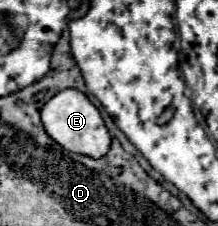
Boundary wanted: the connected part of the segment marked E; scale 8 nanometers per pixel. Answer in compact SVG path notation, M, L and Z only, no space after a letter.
M63 89L53 95L41 107L41 121L51 139L55 139L63 149L89 157L103 157L109 151L111 135L101 119L99 109L77 89Z

